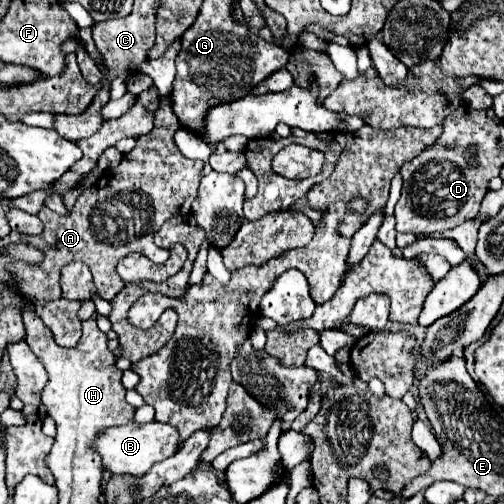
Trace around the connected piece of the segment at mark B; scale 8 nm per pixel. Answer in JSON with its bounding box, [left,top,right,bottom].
[92,422,180,476]

